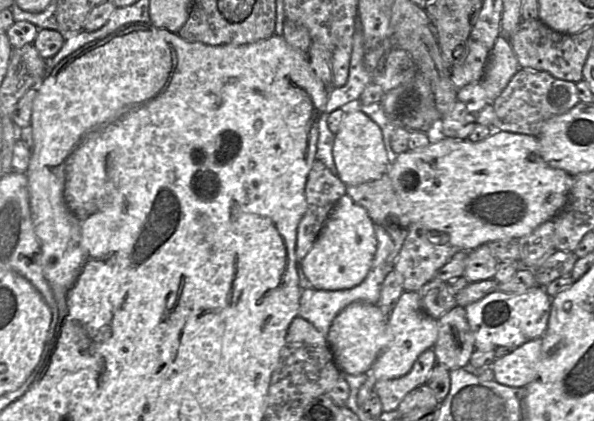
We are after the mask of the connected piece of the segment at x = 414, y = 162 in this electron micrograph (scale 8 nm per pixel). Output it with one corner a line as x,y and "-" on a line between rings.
491,128
491,135
480,142
447,137
425,148
398,154
388,175
400,206
410,221
446,233
457,251
474,250
489,242
529,235
559,213
567,203
573,184
571,175
552,168
543,160
537,137
497,128

